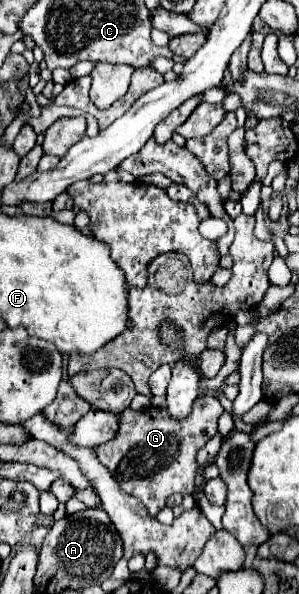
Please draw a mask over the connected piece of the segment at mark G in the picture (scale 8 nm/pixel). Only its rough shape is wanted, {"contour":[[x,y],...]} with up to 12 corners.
{"contour":[[197,398],[184,422],[126,408],[94,446],[154,518],[194,492],[196,452],[222,405]]}

